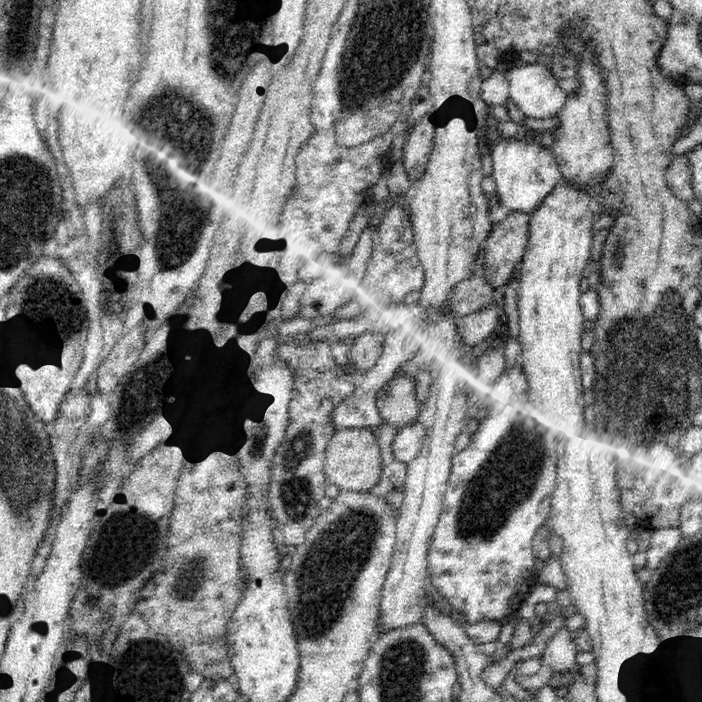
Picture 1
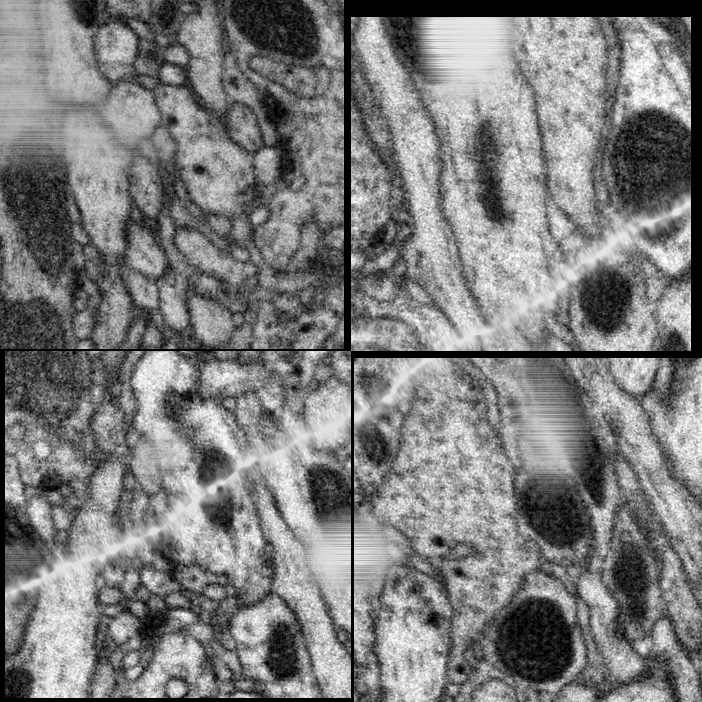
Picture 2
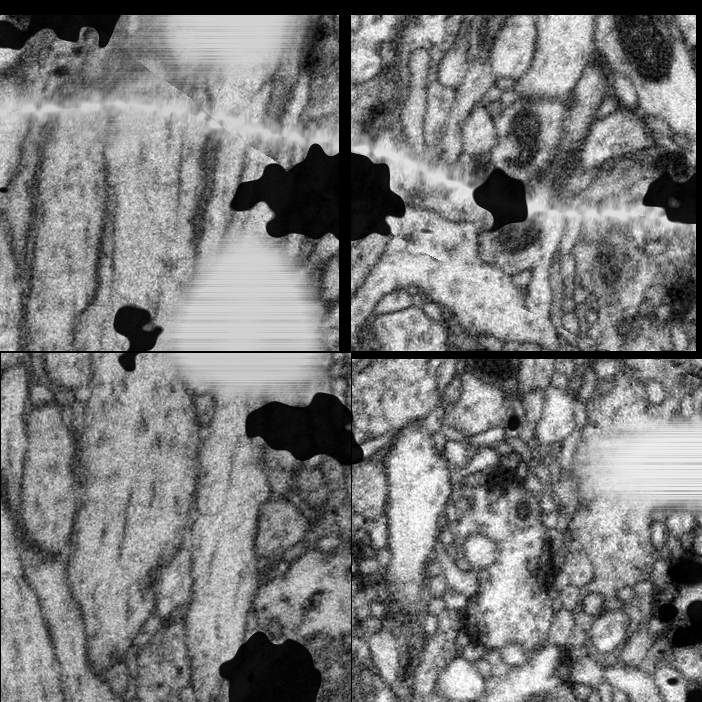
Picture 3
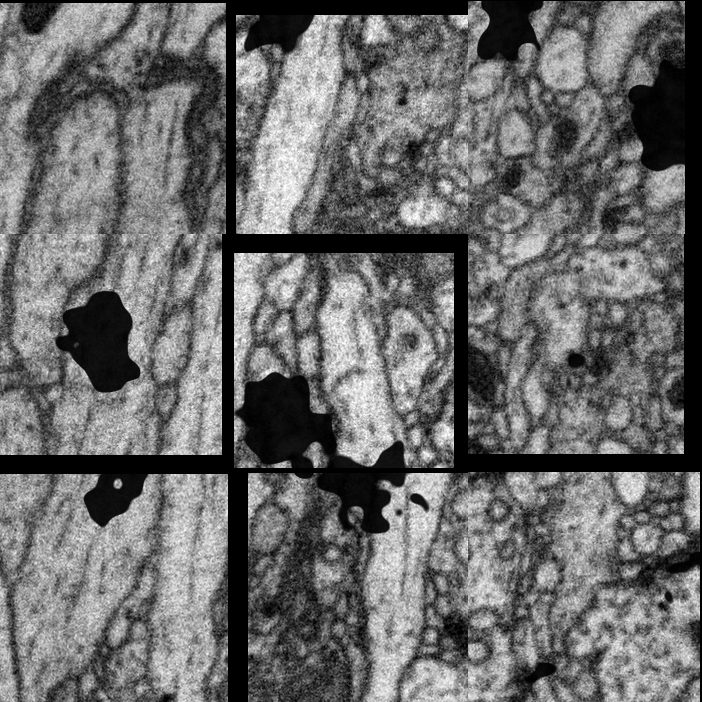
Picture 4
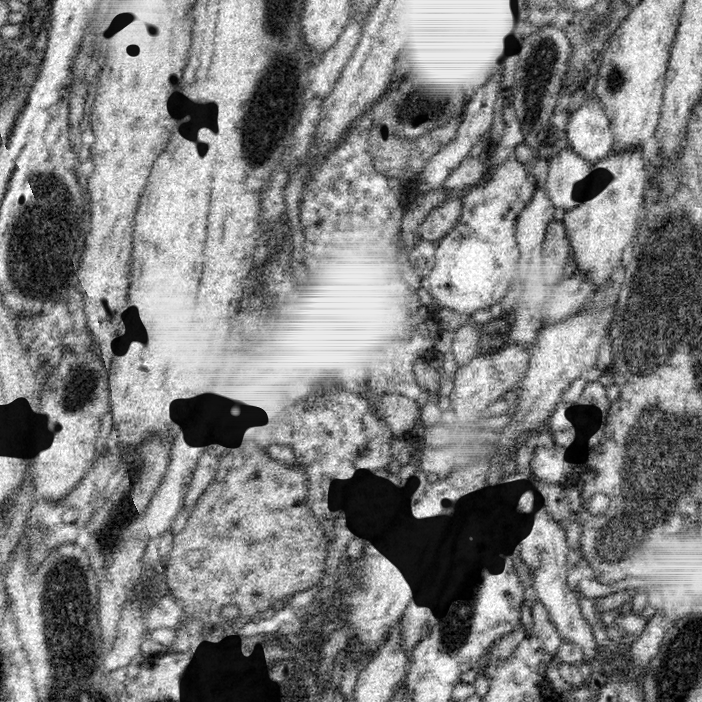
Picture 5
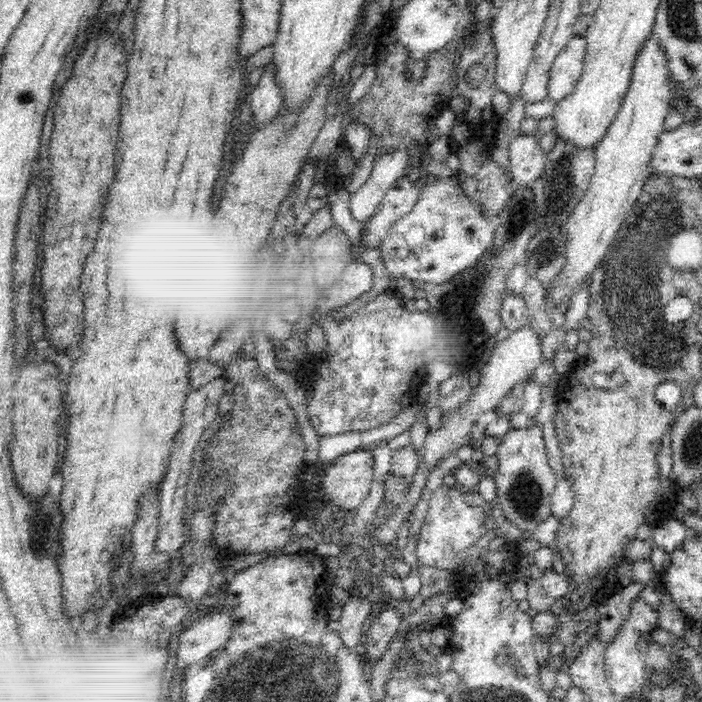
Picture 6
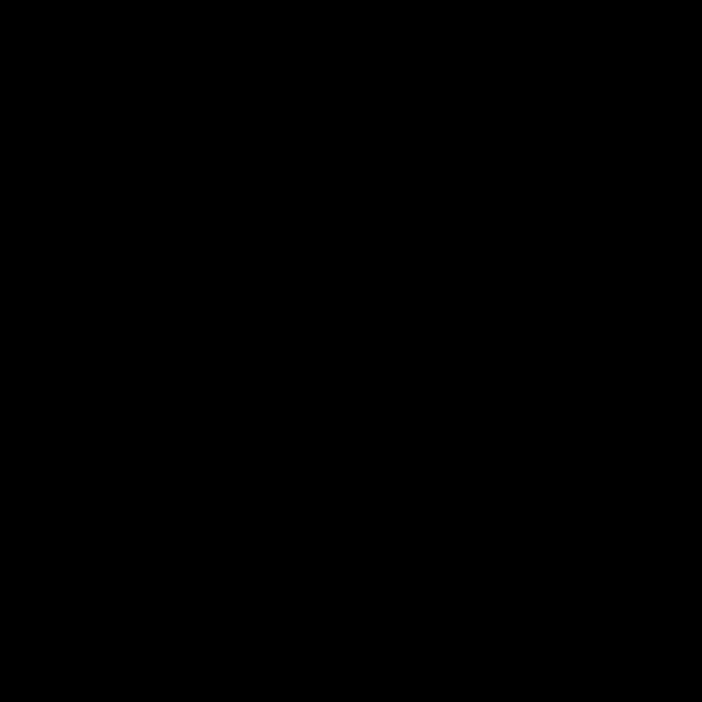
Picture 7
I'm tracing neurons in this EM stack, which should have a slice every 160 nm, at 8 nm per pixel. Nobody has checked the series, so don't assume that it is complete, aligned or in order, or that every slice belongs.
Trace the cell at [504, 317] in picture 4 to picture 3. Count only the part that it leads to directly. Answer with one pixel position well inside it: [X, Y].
[537, 366]

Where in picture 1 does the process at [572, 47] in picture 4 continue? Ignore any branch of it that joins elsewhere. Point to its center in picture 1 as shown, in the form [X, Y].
[535, 88]

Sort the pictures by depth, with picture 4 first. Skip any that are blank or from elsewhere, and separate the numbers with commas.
4, 3, 6, 5, 2, 1

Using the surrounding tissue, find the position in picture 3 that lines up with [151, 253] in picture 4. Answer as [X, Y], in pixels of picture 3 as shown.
[159, 294]

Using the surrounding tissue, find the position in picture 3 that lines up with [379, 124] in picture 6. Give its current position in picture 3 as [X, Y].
[321, 122]

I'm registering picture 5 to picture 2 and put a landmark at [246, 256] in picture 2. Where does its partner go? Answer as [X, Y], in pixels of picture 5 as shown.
[448, 340]

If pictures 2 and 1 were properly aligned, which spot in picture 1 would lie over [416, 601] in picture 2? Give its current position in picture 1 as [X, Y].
[265, 636]

